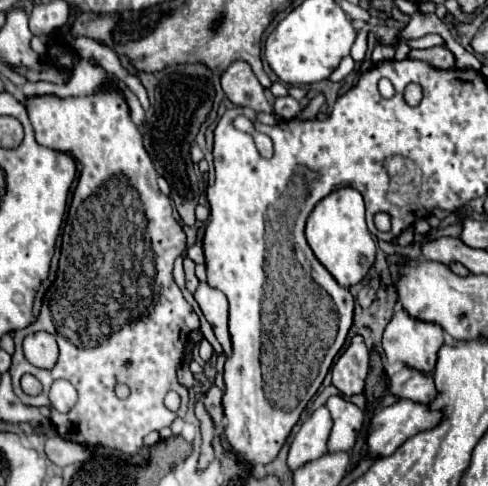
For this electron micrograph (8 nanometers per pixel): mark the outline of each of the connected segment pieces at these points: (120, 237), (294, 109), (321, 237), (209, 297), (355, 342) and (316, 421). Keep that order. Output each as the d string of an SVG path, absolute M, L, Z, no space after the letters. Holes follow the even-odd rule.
M107 84L107 86L101 86L99 88L99 92L95 92L93 96L69 96L69 98L57 98L57 96L29 96L27 98L27 102L25 102L25 108L27 108L27 114L29 114L29 120L31 120L31 124L33 124L33 130L35 130L35 140L41 144L41 146L47 146L47 148L55 148L55 150L61 150L61 152L67 152L67 154L73 154L75 156L75 160L79 160L81 164L83 164L83 170L81 170L81 178L79 178L79 184L77 184L77 190L73 192L73 200L71 200L71 206L69 206L69 212L67 212L67 220L65 220L65 228L63 228L63 244L61 244L61 260L59 260L59 272L57 272L57 280L53 282L53 286L49 288L49 292L45 294L45 298L43 298L43 308L41 308L41 314L39 314L39 318L33 322L33 324L29 324L27 328L23 328L23 330L17 330L15 332L15 336L13 336L13 340L15 340L15 356L13 356L13 364L11 364L11 374L13 374L13 388L15 388L15 394L19 396L19 400L23 402L23 404L27 404L27 406L47 406L49 404L48 392L50 390L51 385L55 380L59 380L59 378L65 378L65 380L69 380L75 388L77 388L77 392L79 392L79 400L77 400L77 404L75 404L75 408L71 410L71 412L67 412L67 414L59 414L59 412L51 412L51 422L53 422L53 426L55 426L55 432L61 436L61 438L65 438L65 440L69 440L69 442L75 442L75 444L79 444L79 446L103 446L103 448L111 448L111 450L119 450L119 452L123 452L123 454L127 454L135 464L143 464L145 462L145 456L141 454L141 450L145 448L145 444L143 444L143 438L151 432L151 430L157 430L157 428L165 428L165 426L171 426L171 422L177 418L177 416L185 416L185 412L187 412L187 404L189 404L189 390L177 380L177 368L181 366L181 362L183 362L183 358L185 358L185 344L187 344L187 336L189 336L189 332L191 330L197 330L199 328L199 318L197 318L197 314L193 312L193 308L191 308L191 304L183 298L183 294L181 294L181 290L177 288L177 284L175 284L175 280L173 280L173 262L175 262L175 258L177 256L181 256L183 252L185 252L185 232L181 230L181 226L177 224L177 220L173 218L173 208L171 208L171 200L167 198L167 196L163 196L161 194L161 190L159 190L159 186L157 186L157 172L155 172L155 168L153 168L153 162L151 162L151 158L149 158L149 154L147 154L147 150L143 148L143 142L141 142L141 134L139 134L139 128L133 124L133 120L131 120L131 112L129 112L129 106L127 106L127 100L125 100L125 96L123 96L123 92L115 86L115 84ZM121 212L123 212L123 222L101 222L101 220L109 220L109 218L115 218L115 216L121 216ZM39 330L45 330L45 332L49 332L49 334L53 334L55 336L55 340L59 342L59 360L57 360L57 364L51 368L51 370L41 370L41 368L37 368L35 366L31 366L29 362L27 362L27 358L23 356L23 348L21 348L21 344L23 344L23 338L27 336L27 334L33 334L33 332L39 332ZM23 374L33 374L39 382L41 382L43 391L41 394L37 396L25 396L23 392L21 392L21 388L19 388L19 380L21 380L21 376ZM117 384L127 384L129 386L129 390L131 390L131 394L129 394L129 398L125 398L125 400L119 400L117 396L115 396L115 386ZM169 390L177 390L179 392L179 396L181 396L181 408L177 410L177 412L169 412L167 408L165 408L165 404L163 404L163 398L165 398L165 394L169 392Z
M291 96L278 97L277 100L275 100L275 104L273 104L273 108L275 108L275 112L285 120L296 117L301 111L300 104Z
M339 188L323 198L307 220L305 236L317 260L343 288L361 282L375 262L375 242L371 238L371 232L367 230L363 196L355 188Z
M201 282L197 292L193 294L197 304L201 306L207 322L213 326L217 340L221 342L225 356L231 356L231 334L227 328L227 298L221 294L221 290L211 288L207 282Z
M355 334L349 342L349 346L343 350L343 354L333 364L333 384L339 388L343 396L361 394L365 388L367 378L367 346L363 336Z
M327 406L317 408L299 428L295 434L291 448L289 448L289 468L297 470L297 466L303 466L305 462L319 458L327 450L327 440L331 432L333 420L327 410Z

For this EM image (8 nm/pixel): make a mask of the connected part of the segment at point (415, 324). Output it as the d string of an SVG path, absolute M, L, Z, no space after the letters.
M405 310L395 312L383 332L383 350L385 350L387 364L403 360L411 368L433 370L437 362L437 352L441 346L443 346L443 328L439 324L413 318Z

